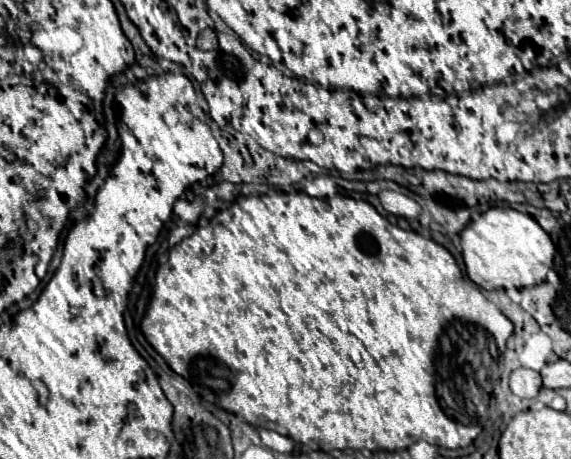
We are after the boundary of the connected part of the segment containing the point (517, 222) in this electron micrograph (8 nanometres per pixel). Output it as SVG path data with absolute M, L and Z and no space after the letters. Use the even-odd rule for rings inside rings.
M492 207L484 211L462 229L460 243L464 249L466 275L482 289L534 287L546 279L546 273L554 265L554 245L550 237L530 215L512 207Z

